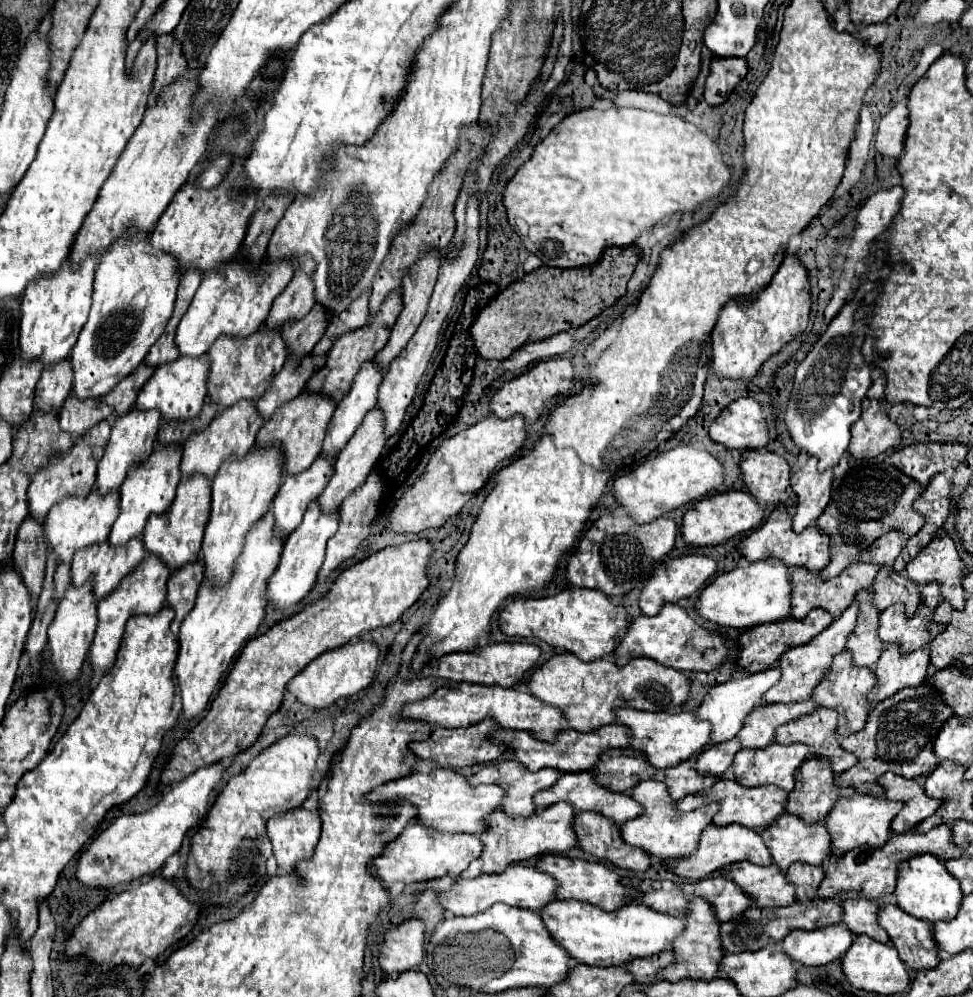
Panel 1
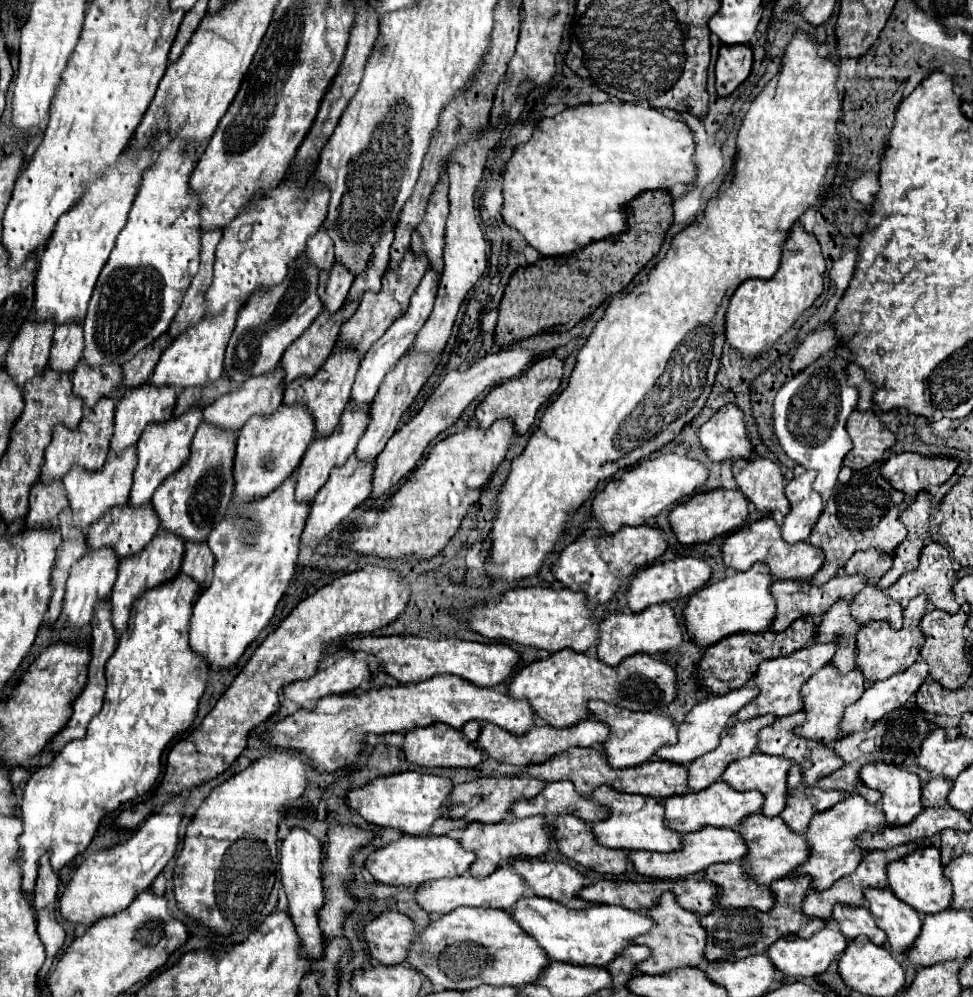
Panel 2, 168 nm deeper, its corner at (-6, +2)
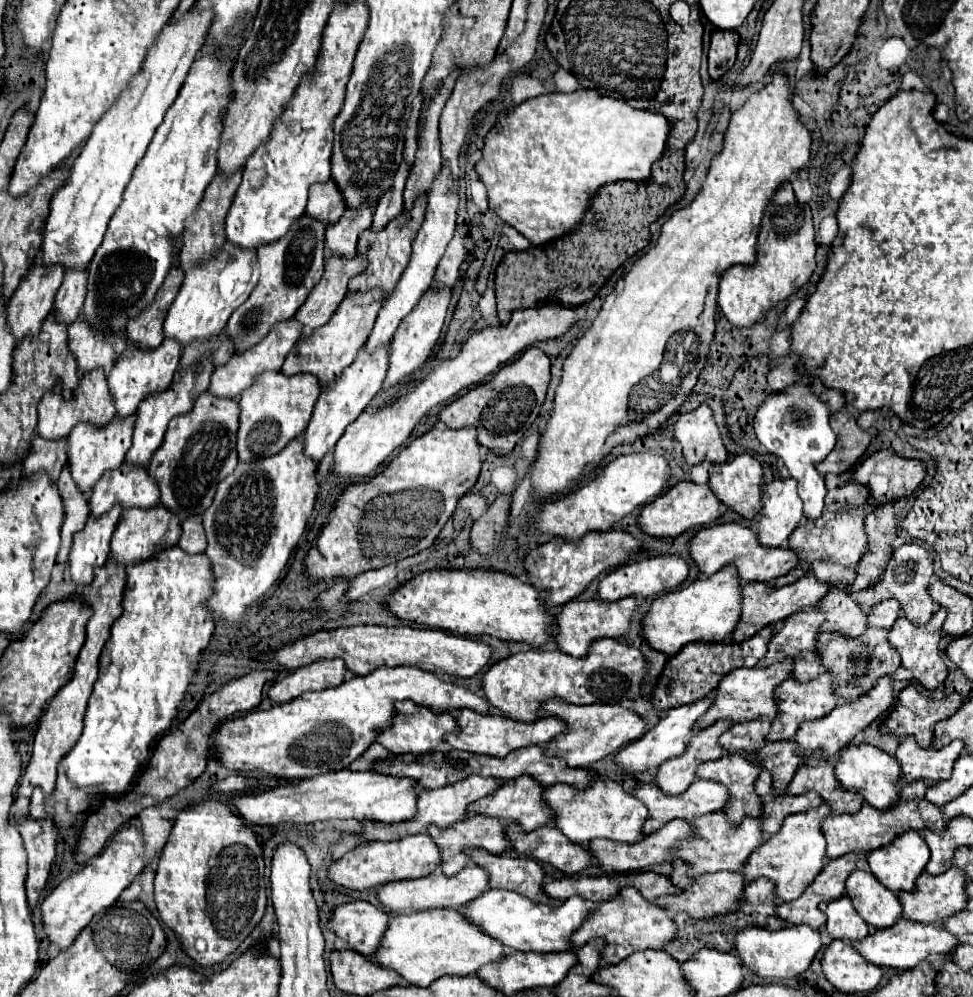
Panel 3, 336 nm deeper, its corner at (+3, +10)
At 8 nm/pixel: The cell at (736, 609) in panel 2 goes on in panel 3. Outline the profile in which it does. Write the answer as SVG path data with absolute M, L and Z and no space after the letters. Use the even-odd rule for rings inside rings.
M725 567L709 577L699 577L683 589L657 597L651 611L643 619L643 635L653 649L675 655L687 643L695 641L729 641L735 625L739 623L743 585L737 569Z

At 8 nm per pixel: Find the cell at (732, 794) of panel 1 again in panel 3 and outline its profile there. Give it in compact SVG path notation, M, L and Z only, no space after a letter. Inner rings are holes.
M695 779L691 783L691 787L685 793L679 793L679 795L667 795L655 783L637 787L633 795L639 801L643 801L643 805L647 805L647 809L649 809L649 817L647 817L647 821L643 825L645 833L661 829L667 821L673 821L673 819L693 819L693 817L699 817L699 815L721 811L721 809L725 809L725 805L727 805L727 801L731 797L727 793L725 785L721 785L719 781L701 781L701 779Z

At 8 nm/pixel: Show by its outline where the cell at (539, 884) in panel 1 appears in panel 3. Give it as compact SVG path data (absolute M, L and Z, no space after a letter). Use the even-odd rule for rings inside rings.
M469 865L453 877L447 877L445 873L435 873L435 875L427 875L427 877L419 877L419 879L387 883L377 889L377 897L393 913L413 913L413 911L425 911L425 909L435 909L435 907L459 909L459 907L465 907L475 897L483 895L485 891L489 891L487 871L479 865Z

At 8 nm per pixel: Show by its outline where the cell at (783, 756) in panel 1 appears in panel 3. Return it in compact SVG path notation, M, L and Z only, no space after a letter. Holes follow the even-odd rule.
M731 753L717 761L707 761L697 769L697 777L719 781L729 789L731 799L725 813L731 817L731 823L739 823L745 815L759 817L763 813L763 801L755 793L755 777L759 773L761 765Z

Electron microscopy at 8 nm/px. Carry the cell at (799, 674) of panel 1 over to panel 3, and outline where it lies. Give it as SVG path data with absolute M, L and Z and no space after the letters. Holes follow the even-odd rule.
M787 657L783 661L777 661L777 663L769 665L769 667L751 667L751 669L749 667L739 667L739 669L733 669L719 683L711 709L707 709L707 713L697 721L695 729L707 727L707 725L715 723L717 719L731 719L735 723L753 721L753 719L759 719L759 717L773 719L775 713L777 713L777 705L775 705L773 693L791 675L793 675L793 661L791 661L791 657Z

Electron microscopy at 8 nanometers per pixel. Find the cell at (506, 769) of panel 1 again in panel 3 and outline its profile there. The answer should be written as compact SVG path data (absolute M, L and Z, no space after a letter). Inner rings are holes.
M473 775L473 777L467 777L465 781L459 781L455 785L447 785L447 787L439 787L439 789L423 789L419 793L419 801L417 801L417 815L411 819L411 821L403 821L403 823L395 823L395 825L383 825L383 823L371 823L371 821L365 821L365 829L363 829L363 835L367 839L379 839L379 841L397 841L401 837L407 837L407 835L415 835L415 833L425 833L427 831L427 825L439 825L439 827L451 827L459 821L463 821L465 817L469 817L469 811L467 807L493 793L495 789L499 789L505 781L499 781L499 779L485 779L485 777L479 777L479 775Z

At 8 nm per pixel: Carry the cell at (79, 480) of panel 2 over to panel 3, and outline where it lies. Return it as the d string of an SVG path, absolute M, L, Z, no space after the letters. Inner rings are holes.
M135 417L113 419L99 429L93 425L75 425L71 435L67 437L67 465L75 485L85 497L91 495L95 483L105 475L105 471L113 471L113 469L119 469L119 465L123 465L125 453L131 447L133 423L135 423Z

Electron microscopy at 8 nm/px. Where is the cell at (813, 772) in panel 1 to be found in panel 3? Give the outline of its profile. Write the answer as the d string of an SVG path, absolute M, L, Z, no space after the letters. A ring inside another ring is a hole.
M767 769L759 773L755 791L763 797L763 831L767 831L769 835L775 835L775 831L781 829L785 817L819 807L823 803L823 797L819 797L815 791L807 791L797 797L775 793L773 777L771 773L767 773Z

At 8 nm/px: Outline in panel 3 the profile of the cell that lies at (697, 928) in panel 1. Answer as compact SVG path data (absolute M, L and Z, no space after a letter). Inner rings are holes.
M623 887L615 899L605 901L595 907L587 923L583 923L583 927L577 929L571 941L575 947L583 947L593 937L605 939L607 947L603 949L603 961L609 965L617 965L635 951L665 949L665 945L675 941L675 933L677 933L675 921L671 919L667 909L663 909L661 905L649 903L637 889Z

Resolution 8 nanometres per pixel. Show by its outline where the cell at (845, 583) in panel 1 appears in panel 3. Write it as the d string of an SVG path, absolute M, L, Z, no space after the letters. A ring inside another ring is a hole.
M807 575L799 581L795 581L793 585L787 585L787 587L773 587L771 583L747 583L747 585L743 585L743 615L741 615L741 621L733 633L733 641L749 639L755 633L759 633L759 629L763 629L767 625L783 621L789 615L793 615L805 607L815 607L821 601L821 597L827 593L829 587L831 585L819 583L811 575Z

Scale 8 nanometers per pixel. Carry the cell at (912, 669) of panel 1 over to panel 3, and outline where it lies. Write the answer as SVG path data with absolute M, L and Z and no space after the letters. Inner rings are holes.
M883 675L875 681L875 685L859 695L855 701L845 701L841 707L835 707L827 717L823 719L815 719L815 721L805 721L797 735L795 735L795 741L797 741L797 747L799 747L799 753L803 755L811 755L815 749L823 749L825 757L833 757L835 753L839 753L839 749L849 743L859 731L863 731L867 725L871 725L889 705L895 703L895 697L893 697L893 685L895 685L895 679L893 675Z

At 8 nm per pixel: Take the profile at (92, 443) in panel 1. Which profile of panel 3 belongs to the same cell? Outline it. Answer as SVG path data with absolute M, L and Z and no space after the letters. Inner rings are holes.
M101 369L89 371L81 375L79 387L73 391L69 399L63 399L57 391L47 393L39 403L39 423L37 423L37 435L47 441L59 441L69 437L71 429L79 423L89 423L95 427L107 425L115 417L115 407L107 389L107 377Z

